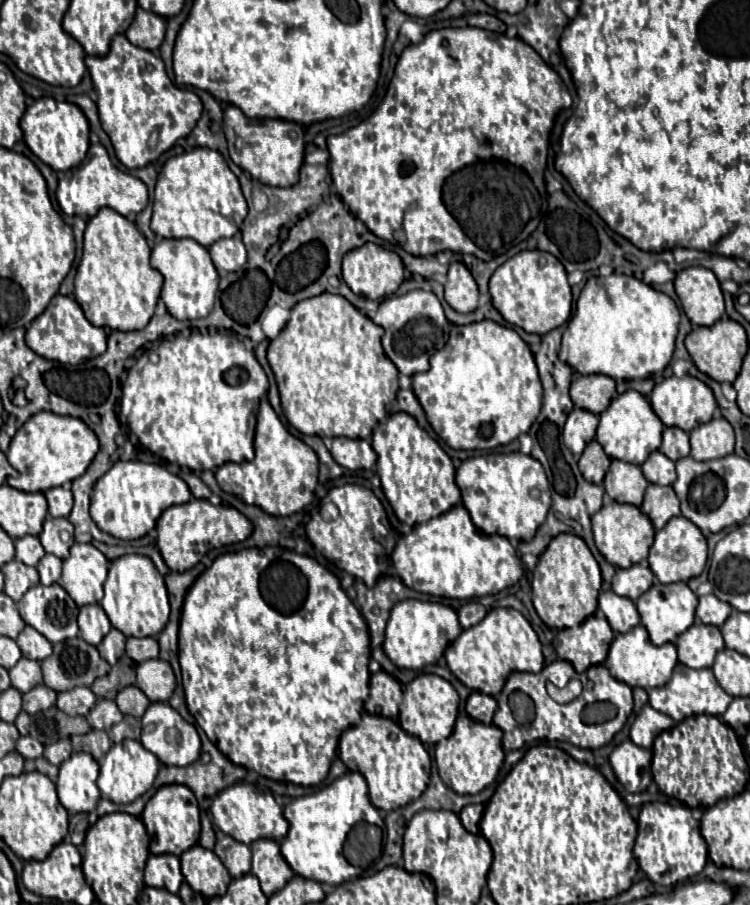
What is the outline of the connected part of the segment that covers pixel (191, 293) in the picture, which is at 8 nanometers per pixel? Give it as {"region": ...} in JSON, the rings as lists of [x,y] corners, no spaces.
{"region":[[[160,239],[152,249],[150,263],[164,277],[164,287],[160,297],[166,303],[170,315],[184,321],[184,319],[206,317],[212,311],[218,291],[218,271],[206,247],[202,247],[194,239]]]}

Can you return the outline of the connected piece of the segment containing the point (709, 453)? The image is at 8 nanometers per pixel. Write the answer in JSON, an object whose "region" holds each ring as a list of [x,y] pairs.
{"region":[[[714,417],[712,421],[690,431],[692,457],[698,461],[718,459],[734,453],[734,431],[732,425],[722,417]]]}

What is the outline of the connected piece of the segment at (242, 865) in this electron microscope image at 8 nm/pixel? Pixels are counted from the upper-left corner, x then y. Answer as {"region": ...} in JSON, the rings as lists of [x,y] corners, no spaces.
{"region":[[[220,835],[214,847],[214,853],[220,857],[220,861],[226,865],[228,873],[236,879],[250,871],[250,847],[228,837]]]}

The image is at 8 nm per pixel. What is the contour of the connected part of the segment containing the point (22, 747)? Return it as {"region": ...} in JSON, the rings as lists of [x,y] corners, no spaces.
{"region":[[[26,735],[26,737],[20,737],[20,739],[18,739],[16,751],[18,751],[24,759],[38,759],[38,757],[42,755],[44,747],[42,747],[42,743],[40,743],[38,739]]]}

